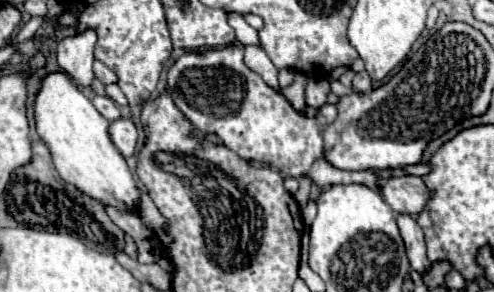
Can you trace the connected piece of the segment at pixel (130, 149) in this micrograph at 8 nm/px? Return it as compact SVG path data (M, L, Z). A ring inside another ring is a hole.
M116 119L110 123L108 127L108 135L112 139L112 143L116 145L116 149L124 155L124 157L130 157L134 151L136 151L136 139L138 139L138 133L136 133L136 127L130 119Z

